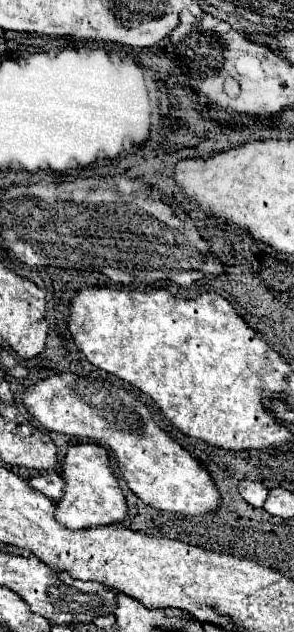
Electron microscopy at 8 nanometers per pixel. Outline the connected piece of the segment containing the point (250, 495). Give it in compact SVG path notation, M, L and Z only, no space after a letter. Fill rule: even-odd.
M240 481L238 491L252 507L262 507L266 501L266 495L268 495L268 489L256 481Z

